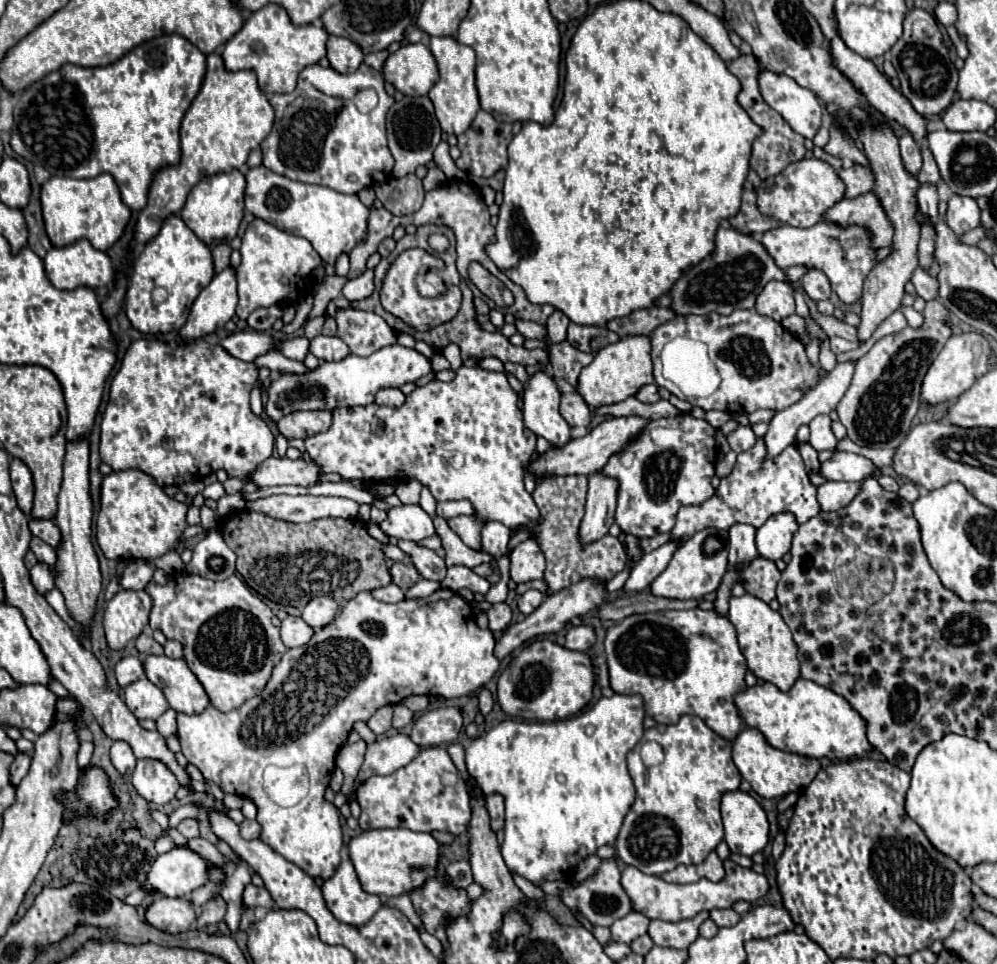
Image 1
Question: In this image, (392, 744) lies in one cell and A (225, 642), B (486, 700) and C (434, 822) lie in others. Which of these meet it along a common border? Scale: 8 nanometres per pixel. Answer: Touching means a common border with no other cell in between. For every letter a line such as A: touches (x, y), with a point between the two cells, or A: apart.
A: apart
B: apart
C: touches (393, 771)

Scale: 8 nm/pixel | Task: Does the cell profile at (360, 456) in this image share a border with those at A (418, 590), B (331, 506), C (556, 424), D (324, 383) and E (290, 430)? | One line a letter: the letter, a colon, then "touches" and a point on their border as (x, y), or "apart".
A: apart
B: apart
C: touches (523, 421)
D: touches (352, 406)
E: touches (322, 430)

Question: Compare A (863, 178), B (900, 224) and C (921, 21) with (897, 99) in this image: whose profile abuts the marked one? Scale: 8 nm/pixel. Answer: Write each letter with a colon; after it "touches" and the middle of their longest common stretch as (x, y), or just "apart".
A: apart
B: touches (873, 108)
C: touches (912, 104)

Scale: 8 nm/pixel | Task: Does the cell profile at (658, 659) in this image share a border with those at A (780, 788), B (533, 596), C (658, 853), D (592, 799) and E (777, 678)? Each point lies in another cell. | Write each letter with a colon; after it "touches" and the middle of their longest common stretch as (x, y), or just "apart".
A: touches (737, 733)
B: apart
C: touches (701, 720)
D: touches (634, 694)
E: touches (737, 641)

